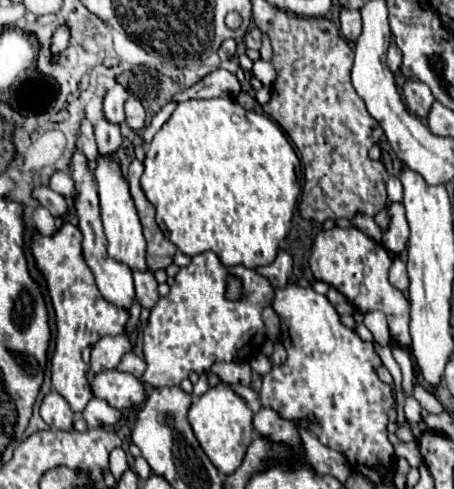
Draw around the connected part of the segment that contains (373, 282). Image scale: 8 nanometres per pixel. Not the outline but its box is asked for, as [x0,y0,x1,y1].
[310,226,410,346]

